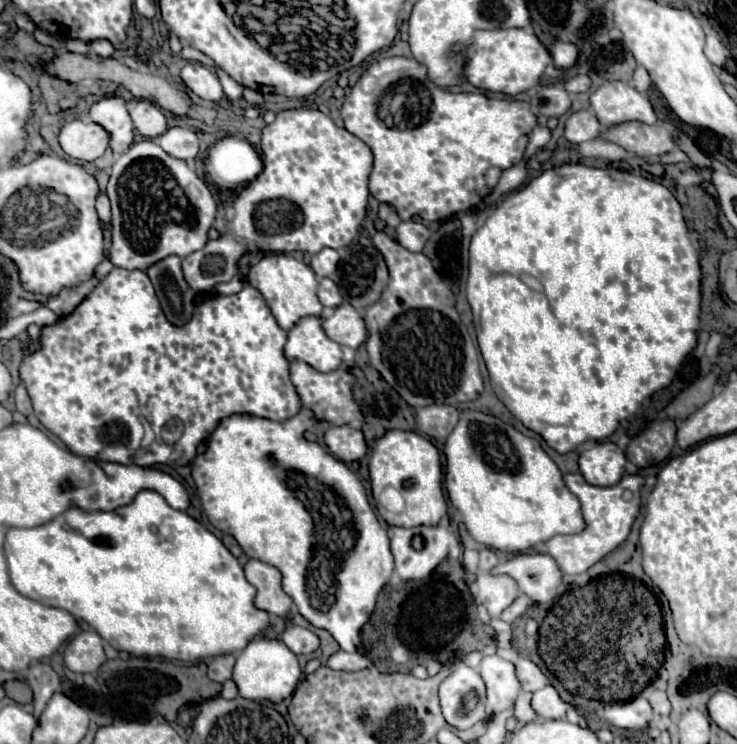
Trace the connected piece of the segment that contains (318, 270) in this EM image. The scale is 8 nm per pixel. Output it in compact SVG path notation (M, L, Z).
M323 249L311 257L311 269L317 277L331 277L337 269L339 253L335 249Z

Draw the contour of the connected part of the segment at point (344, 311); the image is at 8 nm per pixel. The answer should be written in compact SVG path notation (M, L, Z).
M339 305L329 317L325 317L323 331L329 339L351 349L357 349L367 339L365 321L351 305Z

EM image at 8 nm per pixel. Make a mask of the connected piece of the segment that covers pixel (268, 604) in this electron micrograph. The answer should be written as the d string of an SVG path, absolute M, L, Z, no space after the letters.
M257 559L245 563L245 577L257 587L255 605L273 615L287 615L293 601L281 587L281 573L273 565L267 565Z

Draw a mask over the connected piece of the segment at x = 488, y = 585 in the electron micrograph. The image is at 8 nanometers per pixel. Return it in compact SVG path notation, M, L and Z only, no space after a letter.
M479 575L477 587L477 601L489 611L491 617L499 617L519 595L515 581L507 575Z

